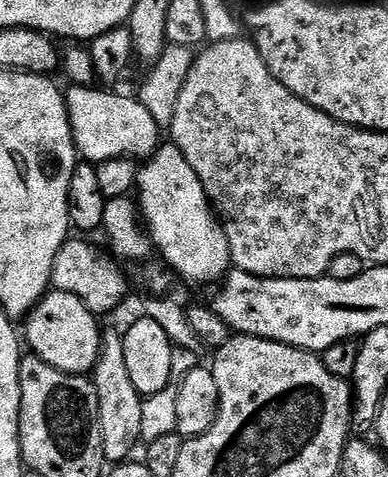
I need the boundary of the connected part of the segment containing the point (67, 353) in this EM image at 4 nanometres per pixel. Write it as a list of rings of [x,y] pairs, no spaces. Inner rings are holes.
[[[52,290],[44,295],[31,312],[25,331],[25,343],[32,352],[51,367],[70,375],[87,375],[94,372],[105,350],[105,338],[99,332],[100,316],[87,303],[68,291]]]

